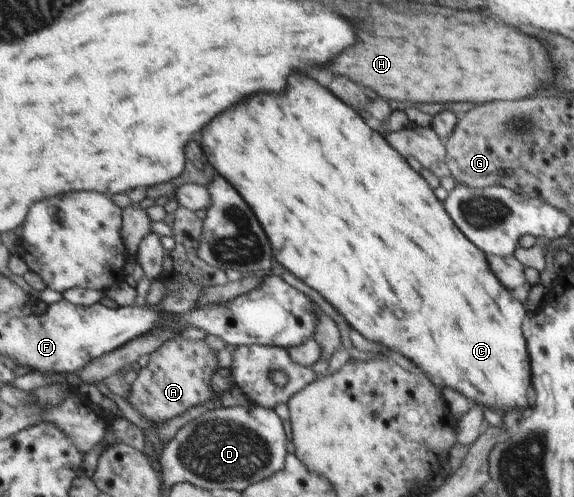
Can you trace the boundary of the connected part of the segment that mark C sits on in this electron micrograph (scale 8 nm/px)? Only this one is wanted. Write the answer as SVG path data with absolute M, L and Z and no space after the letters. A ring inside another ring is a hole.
M292 76L292 88L280 94L264 94L252 96L240 104L240 108L232 108L232 112L224 112L220 120L212 120L204 132L200 132L202 140L200 146L204 148L206 160L220 172L220 176L228 176L240 192L244 192L244 200L256 208L256 216L260 216L260 224L268 228L268 240L272 241L272 250L275 257L284 268L288 269L296 278L302 280L310 288L316 290L340 314L348 324L360 333L365 339L388 346L397 352L402 352L402 359L410 360L417 370L428 378L440 378L444 386L456 388L468 400L482 402L484 406L500 406L506 408L526 408L528 406L528 384L530 384L530 366L528 366L528 352L526 340L522 332L522 320L526 316L524 306L512 298L508 288L499 280L495 272L490 272L491 264L486 264L484 254L456 228L456 224L446 214L442 202L434 196L428 182L414 172L408 162L388 142L380 136L377 130L372 130L360 114L354 112L348 104L338 100L330 90L322 88L310 76ZM392 310L402 310L406 314L404 320L396 318Z

